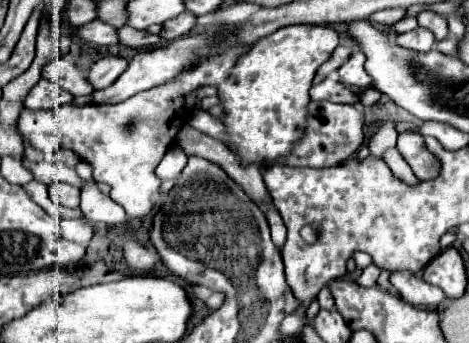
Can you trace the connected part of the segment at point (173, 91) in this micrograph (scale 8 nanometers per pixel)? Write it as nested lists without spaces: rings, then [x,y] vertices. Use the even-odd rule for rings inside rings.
[[[226,42],[226,46],[218,48],[218,54],[200,58],[192,68],[180,72],[170,82],[138,92],[120,104],[64,104],[54,110],[24,108],[18,116],[18,130],[34,150],[40,150],[46,156],[54,156],[58,148],[68,148],[80,160],[92,164],[94,182],[106,182],[112,188],[110,198],[126,210],[128,218],[142,218],[150,214],[150,198],[160,188],[154,168],[176,140],[182,120],[186,122],[186,96],[202,86],[218,88],[218,84],[230,76],[230,70],[250,46]]]

